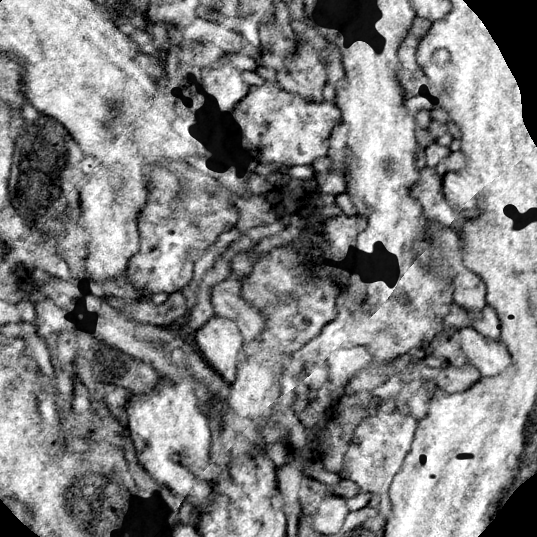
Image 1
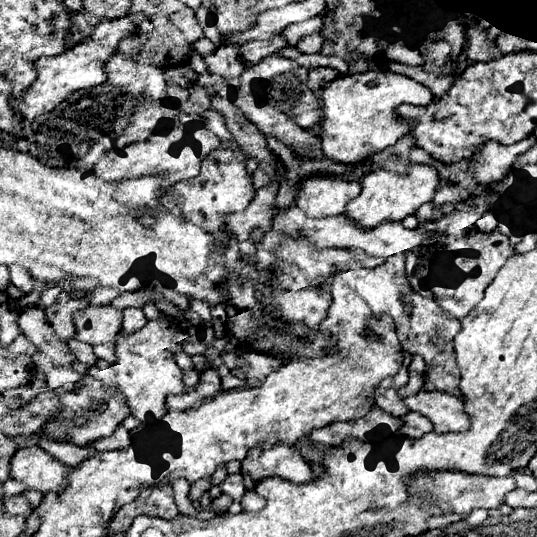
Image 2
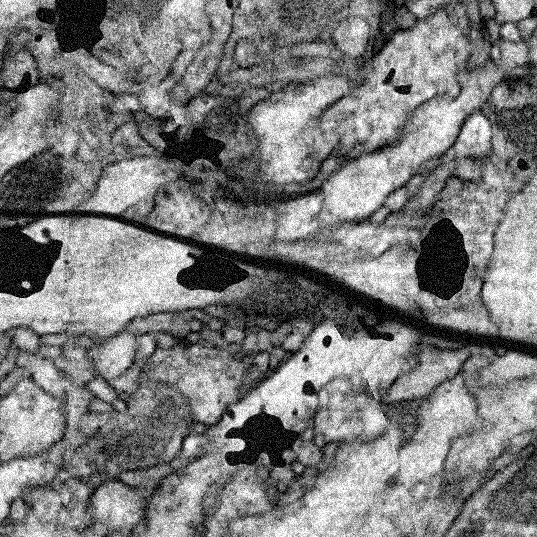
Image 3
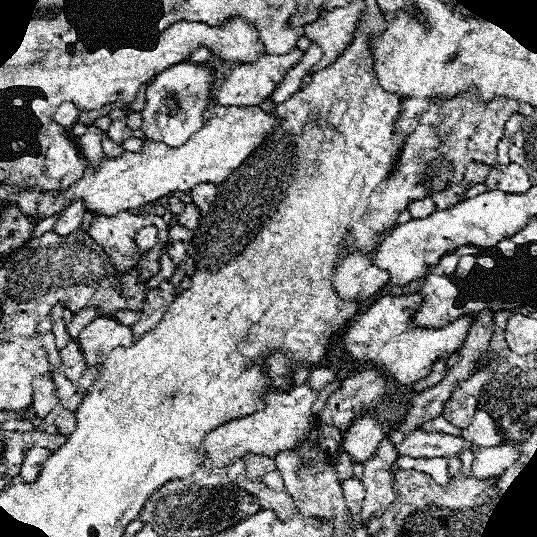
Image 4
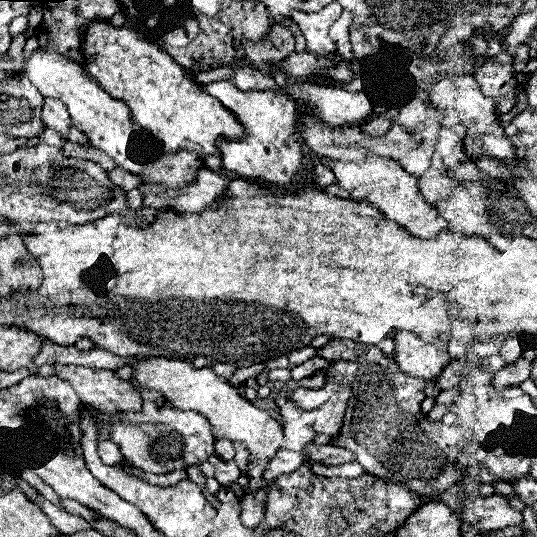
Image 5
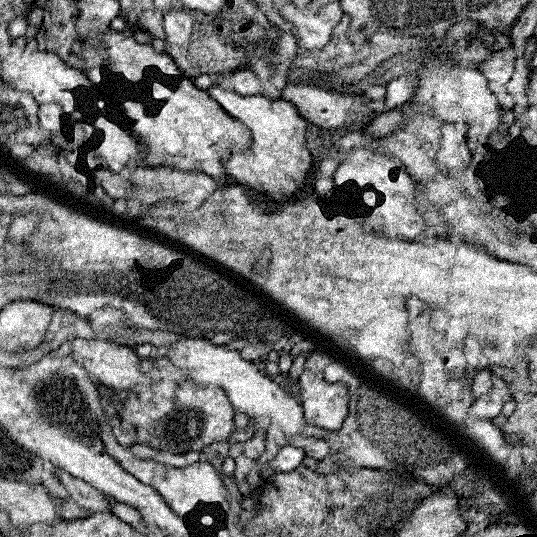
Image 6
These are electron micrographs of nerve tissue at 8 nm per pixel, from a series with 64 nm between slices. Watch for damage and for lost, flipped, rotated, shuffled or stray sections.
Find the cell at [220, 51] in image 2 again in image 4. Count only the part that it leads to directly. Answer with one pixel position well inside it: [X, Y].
[364, 433]

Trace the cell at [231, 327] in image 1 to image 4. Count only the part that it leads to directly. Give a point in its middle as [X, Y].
[357, 276]

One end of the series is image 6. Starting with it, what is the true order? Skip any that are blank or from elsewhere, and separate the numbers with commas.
6, 5, 4, 3, 2, 1

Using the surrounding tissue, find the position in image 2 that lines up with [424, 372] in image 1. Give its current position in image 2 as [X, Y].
[423, 346]

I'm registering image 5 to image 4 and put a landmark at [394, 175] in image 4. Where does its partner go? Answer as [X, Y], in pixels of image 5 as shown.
[114, 221]

